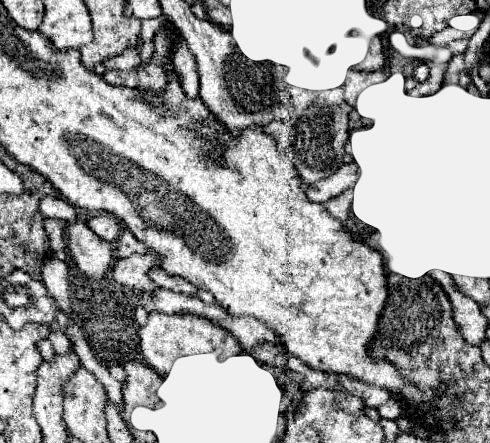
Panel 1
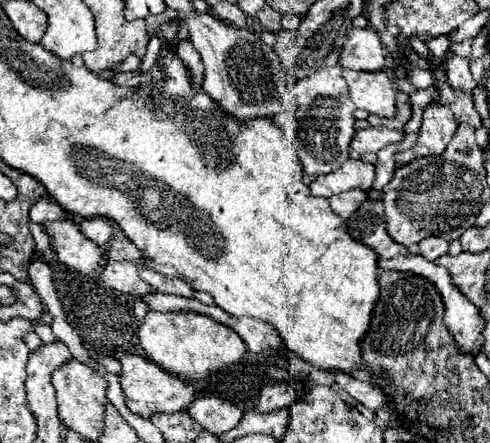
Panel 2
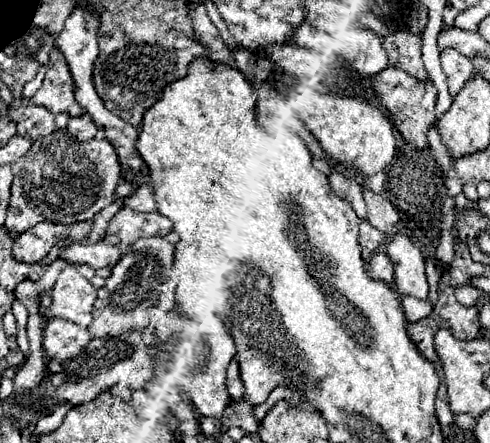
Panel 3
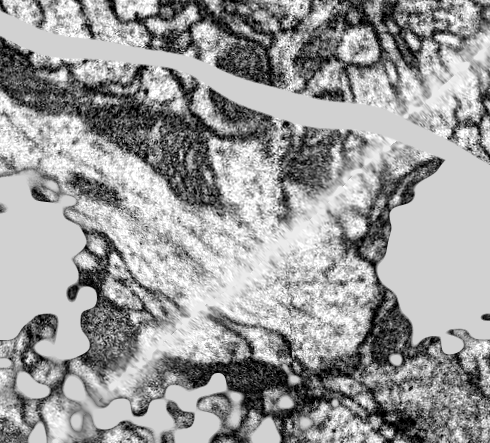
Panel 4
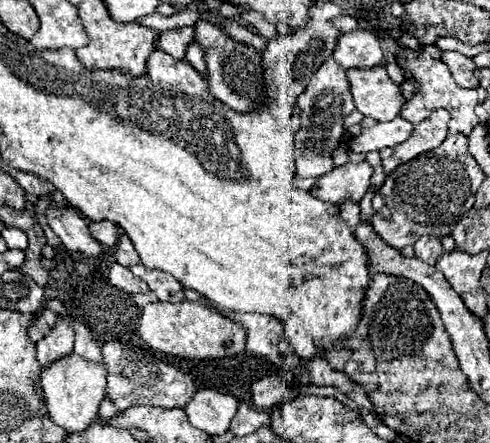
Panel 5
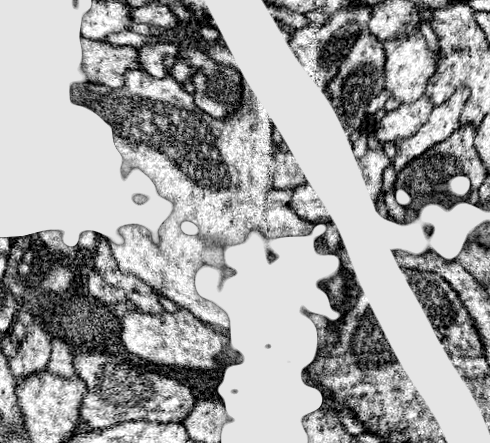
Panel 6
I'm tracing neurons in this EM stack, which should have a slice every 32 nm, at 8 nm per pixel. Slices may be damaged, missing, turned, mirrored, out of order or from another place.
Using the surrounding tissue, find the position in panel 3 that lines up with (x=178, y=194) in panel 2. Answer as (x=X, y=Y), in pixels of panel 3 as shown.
(x=301, y=269)

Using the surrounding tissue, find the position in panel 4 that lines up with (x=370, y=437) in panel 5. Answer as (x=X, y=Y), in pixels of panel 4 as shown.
(x=373, y=439)

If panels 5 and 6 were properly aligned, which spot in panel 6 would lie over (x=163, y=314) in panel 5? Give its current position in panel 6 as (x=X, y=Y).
(x=146, y=327)

